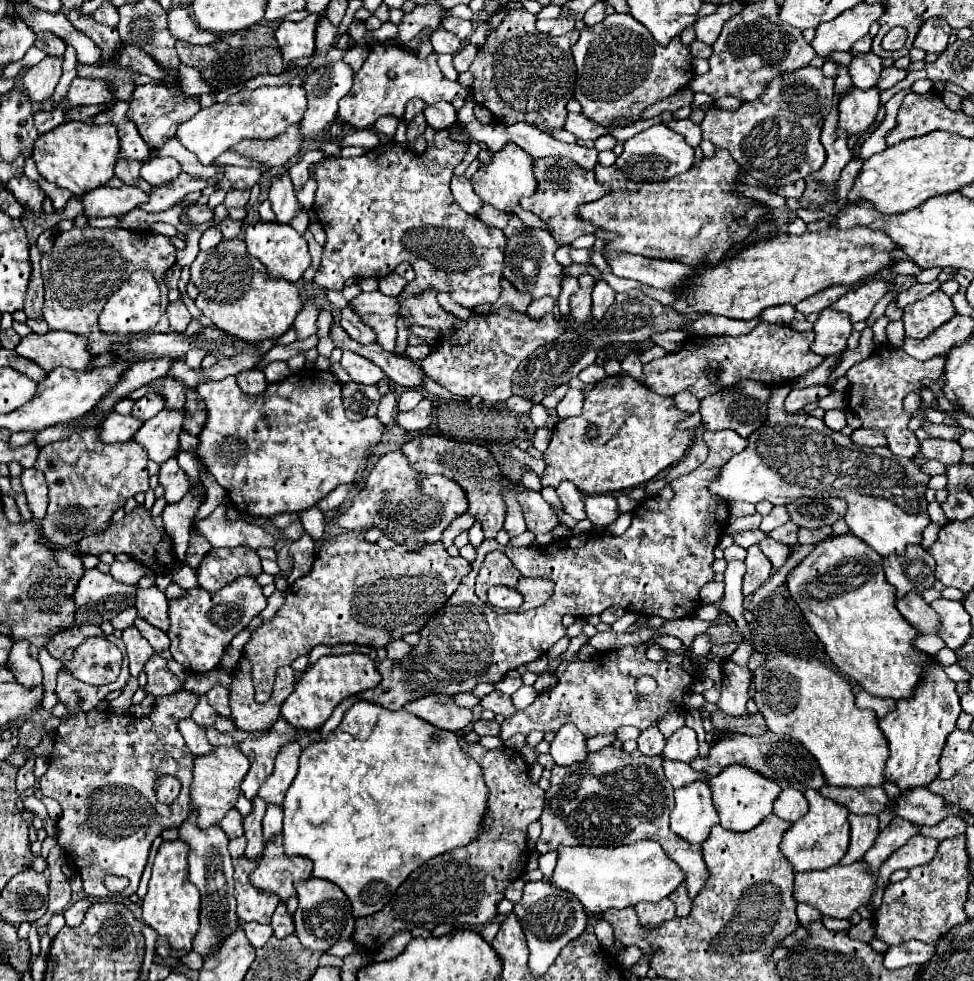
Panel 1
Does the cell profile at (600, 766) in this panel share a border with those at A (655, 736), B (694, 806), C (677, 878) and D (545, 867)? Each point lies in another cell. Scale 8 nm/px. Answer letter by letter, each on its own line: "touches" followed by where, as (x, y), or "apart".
A: touches (646, 755)
B: touches (670, 827)
C: touches (630, 843)
D: touches (548, 851)

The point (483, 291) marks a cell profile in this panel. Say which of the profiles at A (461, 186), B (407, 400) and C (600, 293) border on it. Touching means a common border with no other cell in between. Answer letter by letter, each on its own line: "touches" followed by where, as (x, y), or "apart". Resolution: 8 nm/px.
A: touches (457, 202)
B: apart
C: apart

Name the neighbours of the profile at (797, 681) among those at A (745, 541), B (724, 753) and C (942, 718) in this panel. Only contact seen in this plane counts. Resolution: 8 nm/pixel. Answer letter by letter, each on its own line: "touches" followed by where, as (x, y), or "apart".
A: apart
B: touches (804, 748)
C: touches (888, 748)

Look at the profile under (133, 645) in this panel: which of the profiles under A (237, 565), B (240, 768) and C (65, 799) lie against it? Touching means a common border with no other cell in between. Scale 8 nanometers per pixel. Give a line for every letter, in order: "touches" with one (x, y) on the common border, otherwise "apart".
A: apart
B: apart
C: touches (127, 656)

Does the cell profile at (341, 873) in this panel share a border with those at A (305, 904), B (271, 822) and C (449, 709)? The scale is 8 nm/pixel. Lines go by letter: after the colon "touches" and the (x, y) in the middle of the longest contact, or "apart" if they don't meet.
A: touches (341, 889)
B: touches (282, 817)
C: touches (429, 722)

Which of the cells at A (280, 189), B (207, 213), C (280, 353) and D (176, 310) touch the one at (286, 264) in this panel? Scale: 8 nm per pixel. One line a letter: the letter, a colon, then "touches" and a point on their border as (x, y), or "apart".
A: touches (281, 222)
B: apart
C: apart
D: apart

